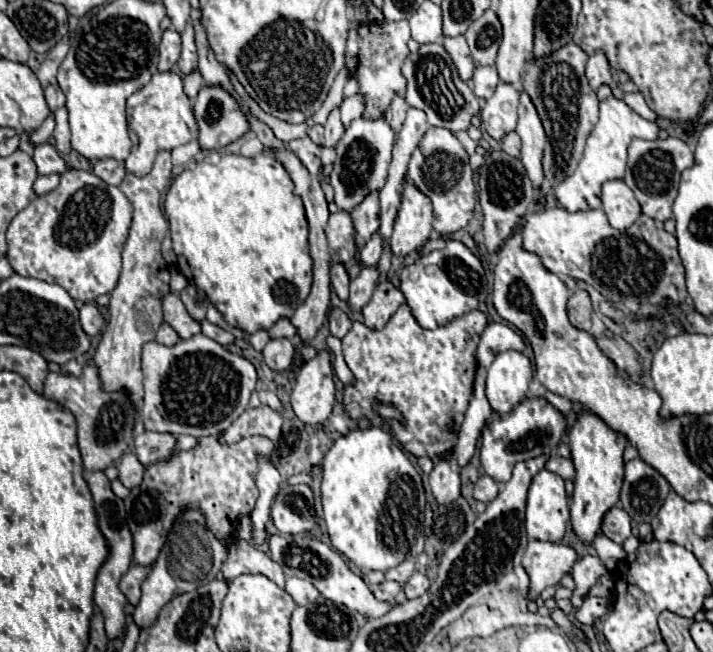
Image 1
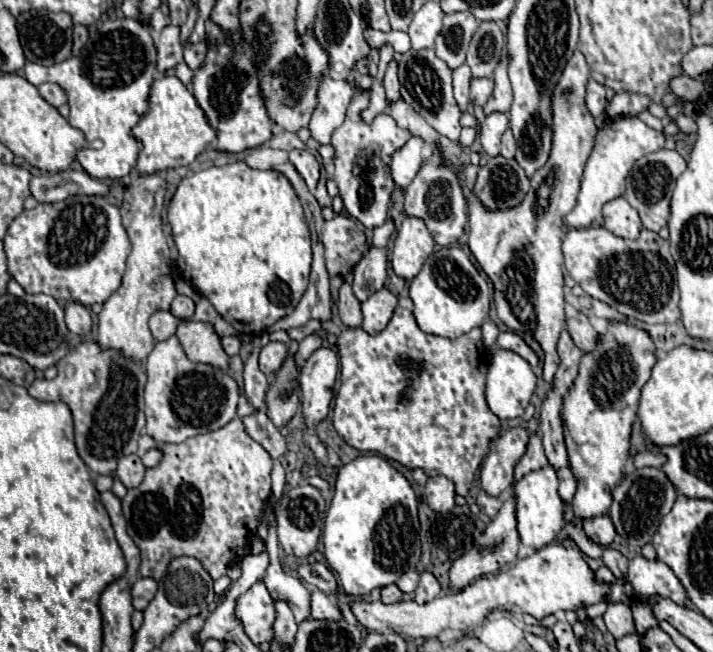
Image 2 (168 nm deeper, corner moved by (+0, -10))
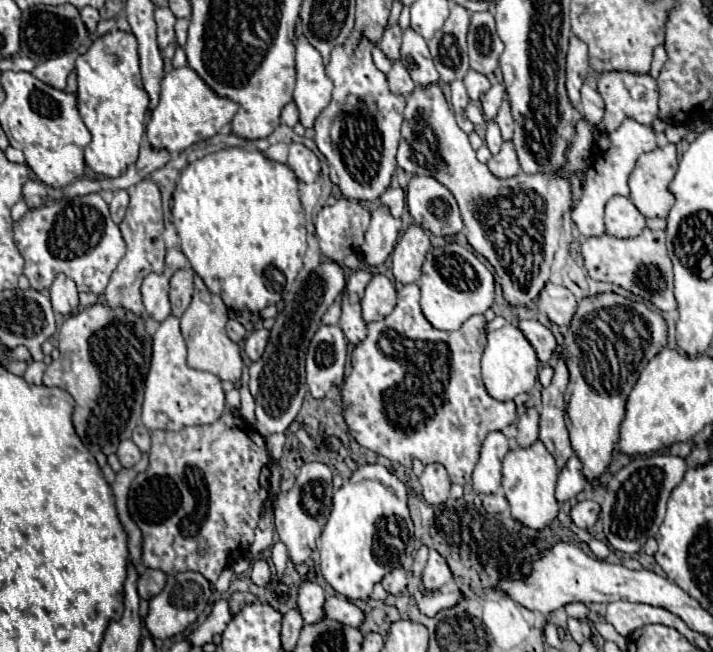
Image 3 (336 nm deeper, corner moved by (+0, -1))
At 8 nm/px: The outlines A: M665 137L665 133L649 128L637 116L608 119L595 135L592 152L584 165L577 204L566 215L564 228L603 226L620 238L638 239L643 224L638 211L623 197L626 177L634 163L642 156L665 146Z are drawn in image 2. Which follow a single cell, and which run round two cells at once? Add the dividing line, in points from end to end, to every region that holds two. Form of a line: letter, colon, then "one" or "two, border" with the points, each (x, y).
A: two, border (622, 196), (614, 197), (603, 205), (603, 225)

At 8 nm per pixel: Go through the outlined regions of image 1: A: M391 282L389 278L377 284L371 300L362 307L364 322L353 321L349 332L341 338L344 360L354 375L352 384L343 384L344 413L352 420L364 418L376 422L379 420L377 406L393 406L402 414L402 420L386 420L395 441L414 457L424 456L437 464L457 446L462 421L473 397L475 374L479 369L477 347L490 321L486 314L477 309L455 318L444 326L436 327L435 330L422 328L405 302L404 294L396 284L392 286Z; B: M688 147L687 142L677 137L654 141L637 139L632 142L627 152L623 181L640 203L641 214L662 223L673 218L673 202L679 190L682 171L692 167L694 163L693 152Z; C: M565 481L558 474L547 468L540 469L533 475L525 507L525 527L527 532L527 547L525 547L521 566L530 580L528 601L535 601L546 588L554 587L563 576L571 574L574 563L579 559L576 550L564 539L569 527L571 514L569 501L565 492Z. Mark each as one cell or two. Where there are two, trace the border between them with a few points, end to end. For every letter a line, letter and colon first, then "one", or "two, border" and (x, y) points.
A: two, border (404, 302), (397, 307), (387, 322), (379, 329), (371, 328), (363, 323)
B: one
C: two, border (529, 539), (547, 541), (564, 541)

